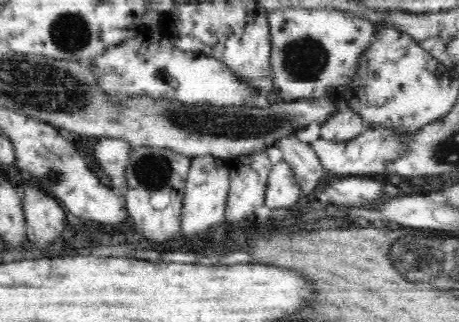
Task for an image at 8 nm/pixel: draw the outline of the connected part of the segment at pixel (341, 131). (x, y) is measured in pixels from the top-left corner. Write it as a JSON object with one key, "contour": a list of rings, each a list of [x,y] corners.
{"contour":[[[338,101],[340,112],[321,125],[321,138],[332,142],[348,142],[356,138],[366,126],[360,114],[348,104]]]}

